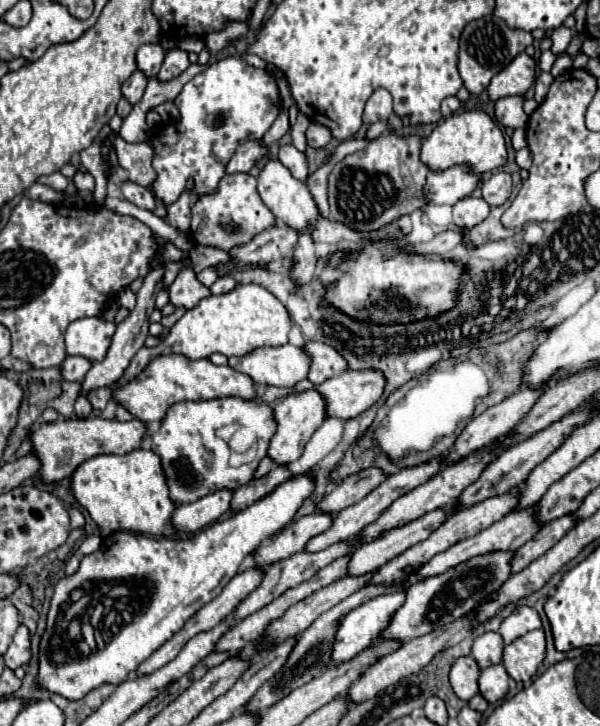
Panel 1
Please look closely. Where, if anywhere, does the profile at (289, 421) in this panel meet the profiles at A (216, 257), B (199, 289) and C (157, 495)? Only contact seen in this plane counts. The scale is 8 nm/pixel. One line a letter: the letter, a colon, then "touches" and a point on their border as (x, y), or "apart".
A: apart
B: apart
C: apart

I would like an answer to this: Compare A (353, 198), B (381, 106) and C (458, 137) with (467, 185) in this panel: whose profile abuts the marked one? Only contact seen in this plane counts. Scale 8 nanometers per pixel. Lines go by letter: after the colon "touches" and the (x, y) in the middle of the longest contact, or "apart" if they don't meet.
A: touches (423, 190)
B: apart
C: touches (457, 165)

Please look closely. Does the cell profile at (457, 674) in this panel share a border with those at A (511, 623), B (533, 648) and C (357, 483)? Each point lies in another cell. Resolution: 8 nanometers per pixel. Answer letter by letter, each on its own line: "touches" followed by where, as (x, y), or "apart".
A: apart
B: apart
C: apart

